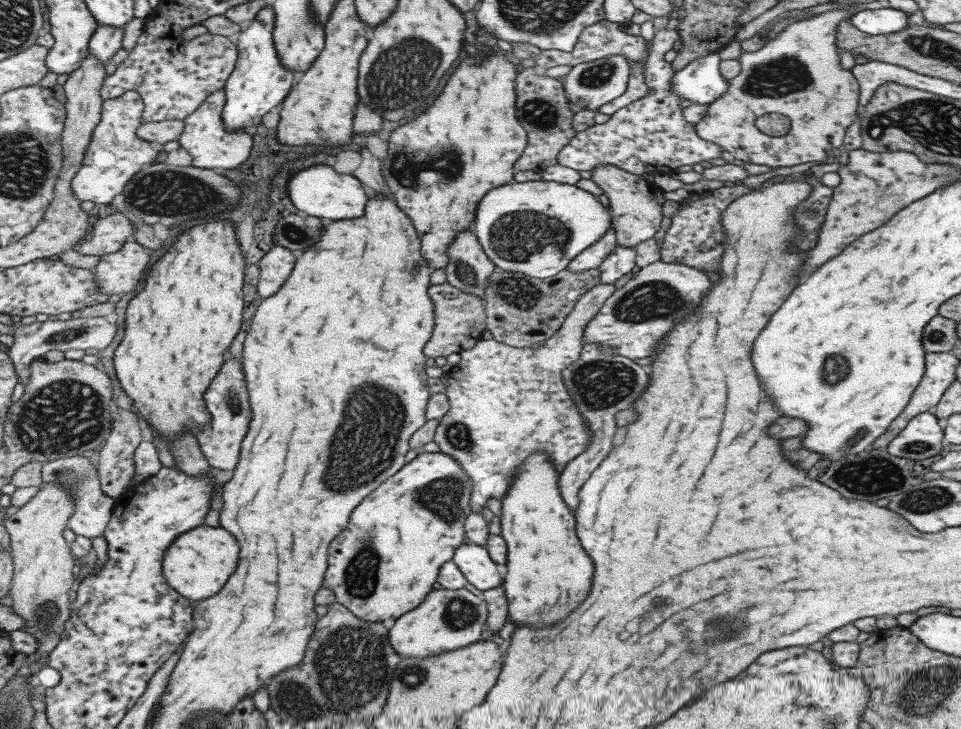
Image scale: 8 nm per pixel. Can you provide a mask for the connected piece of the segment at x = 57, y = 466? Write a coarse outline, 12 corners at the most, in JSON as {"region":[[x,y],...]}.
{"region":[[67,456],[41,466],[41,482],[69,488],[66,528],[103,536],[114,499],[101,491],[89,458]]}

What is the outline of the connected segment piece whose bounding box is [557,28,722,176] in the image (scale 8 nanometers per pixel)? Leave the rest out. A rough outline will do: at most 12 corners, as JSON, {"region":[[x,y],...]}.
{"region":[[653,32],[643,97],[577,132],[557,164],[611,164],[669,174],[721,156],[697,136],[671,91],[665,52]]}

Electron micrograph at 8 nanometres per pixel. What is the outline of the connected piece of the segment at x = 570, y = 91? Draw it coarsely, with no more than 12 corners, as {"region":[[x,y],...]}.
{"region":[[617,53],[572,66],[569,106],[595,112],[621,96],[629,61]]}

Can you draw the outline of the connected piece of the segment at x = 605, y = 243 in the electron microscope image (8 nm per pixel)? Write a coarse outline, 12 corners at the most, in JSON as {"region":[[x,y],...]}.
{"region":[[612,226],[595,244],[568,262],[569,272],[596,269],[613,252]]}

